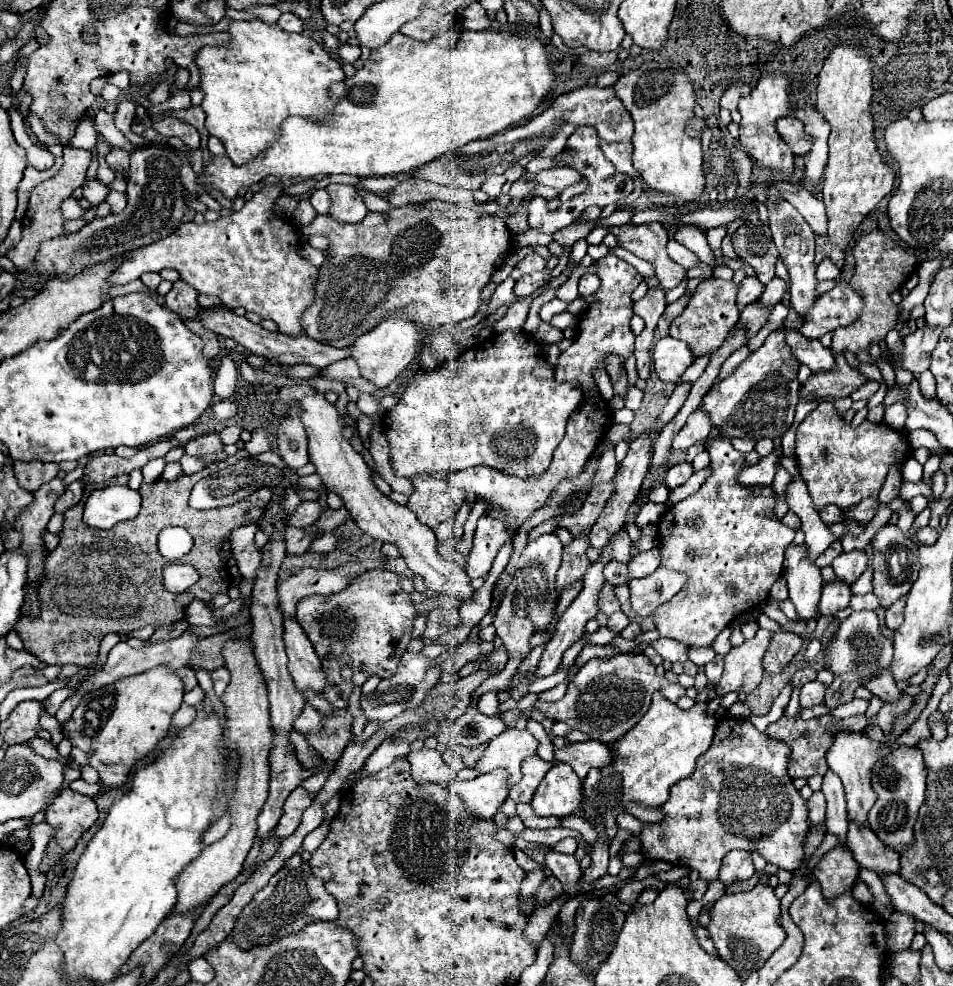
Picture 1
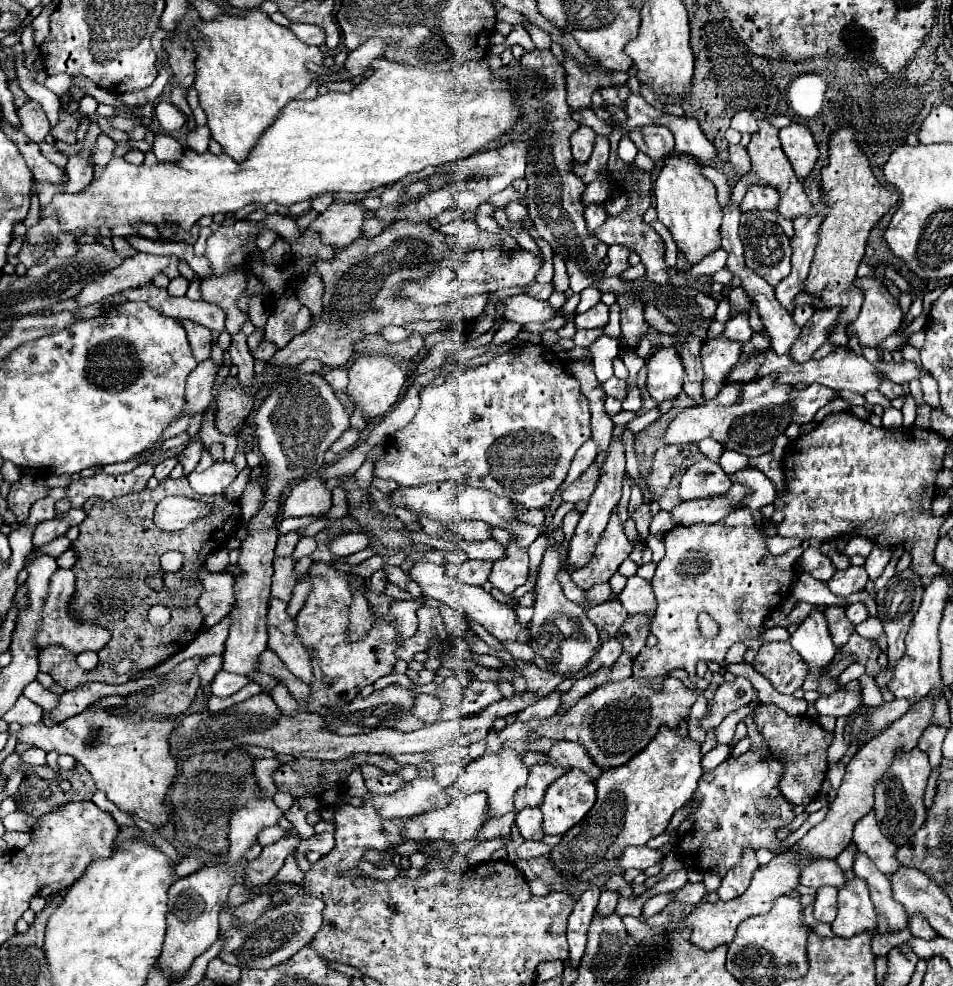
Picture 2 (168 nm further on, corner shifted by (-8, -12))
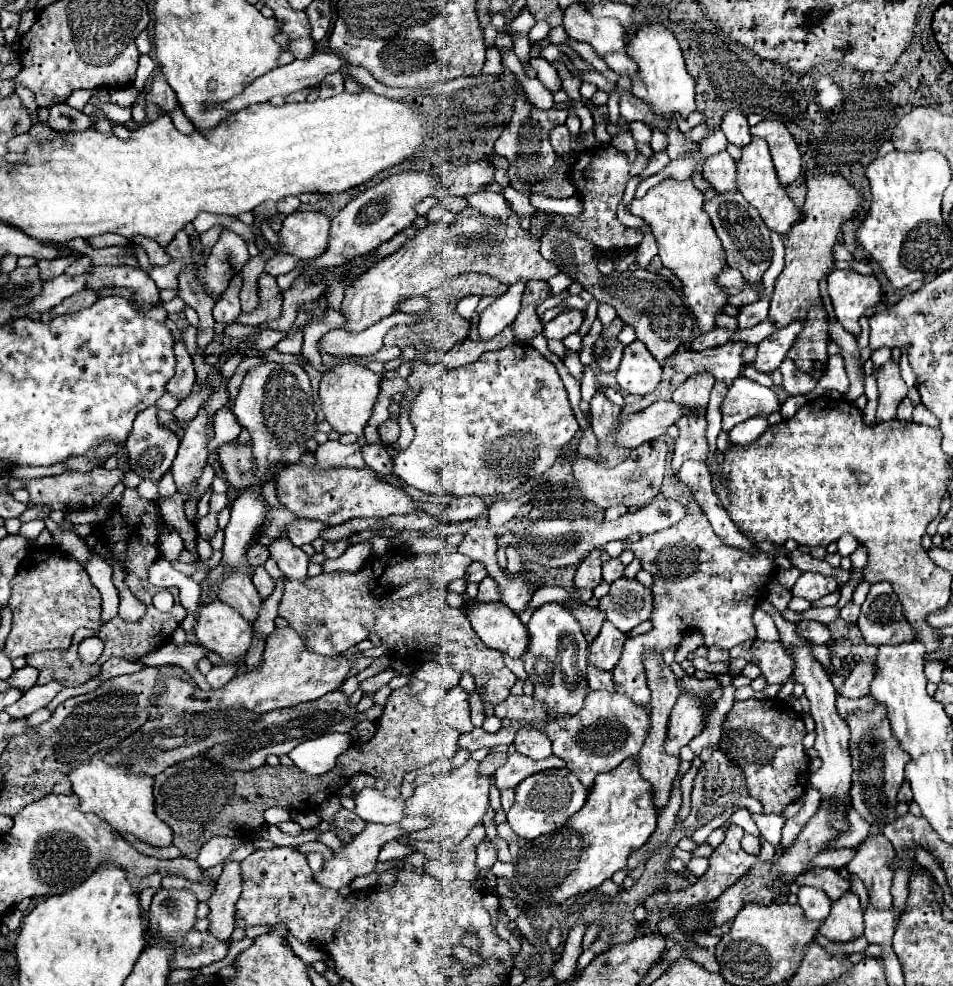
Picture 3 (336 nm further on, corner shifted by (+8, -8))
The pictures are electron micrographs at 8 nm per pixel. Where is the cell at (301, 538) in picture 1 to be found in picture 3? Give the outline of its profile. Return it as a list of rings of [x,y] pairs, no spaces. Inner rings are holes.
[[[256,567],[256,569],[254,569],[252,581],[254,581],[256,589],[260,591],[260,599],[266,599],[268,595],[272,595],[272,591],[274,591],[274,581],[272,581],[272,577],[266,573],[264,567]]]

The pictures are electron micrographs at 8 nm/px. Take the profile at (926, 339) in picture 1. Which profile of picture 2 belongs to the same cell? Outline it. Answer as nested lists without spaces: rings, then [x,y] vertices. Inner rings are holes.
[[[838,347],[836,353],[820,359],[820,361],[814,361],[810,359],[808,363],[792,363],[790,357],[778,357],[774,351],[768,351],[766,355],[766,361],[762,363],[762,367],[758,369],[756,377],[764,377],[764,375],[774,375],[776,377],[776,383],[790,383],[790,385],[796,385],[796,383],[806,383],[806,385],[812,385],[812,383],[820,383],[824,387],[830,387],[834,391],[854,391],[854,393],[866,393],[866,391],[872,391],[872,389],[878,389],[880,387],[880,379],[888,379],[892,383],[898,383],[898,385],[904,385],[904,383],[910,383],[912,379],[920,379],[922,375],[922,367],[910,363],[910,361],[876,361],[876,363],[868,363],[862,355],[856,355],[856,353],[850,353],[846,347]]]

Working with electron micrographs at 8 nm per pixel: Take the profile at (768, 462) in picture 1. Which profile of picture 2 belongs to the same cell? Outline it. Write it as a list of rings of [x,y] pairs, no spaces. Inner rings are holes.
[[[732,483],[728,495],[714,495],[694,501],[684,501],[672,509],[674,525],[692,525],[692,523],[718,523],[736,511],[742,505],[742,499],[748,497],[748,487],[742,483]]]

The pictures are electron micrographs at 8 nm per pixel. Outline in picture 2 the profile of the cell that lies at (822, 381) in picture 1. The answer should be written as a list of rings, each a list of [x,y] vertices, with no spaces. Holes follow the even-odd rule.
[[[808,385],[804,391],[794,391],[792,393],[792,403],[794,403],[794,421],[796,423],[810,423],[816,415],[818,409],[822,409],[828,401],[838,399],[838,395],[824,387],[824,385]]]

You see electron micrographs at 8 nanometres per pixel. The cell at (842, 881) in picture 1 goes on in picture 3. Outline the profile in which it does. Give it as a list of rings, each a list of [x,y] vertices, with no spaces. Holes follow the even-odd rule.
[[[848,891],[838,901],[832,903],[830,915],[820,925],[820,935],[834,943],[848,943],[862,935],[864,923],[862,923],[862,909],[858,895]]]

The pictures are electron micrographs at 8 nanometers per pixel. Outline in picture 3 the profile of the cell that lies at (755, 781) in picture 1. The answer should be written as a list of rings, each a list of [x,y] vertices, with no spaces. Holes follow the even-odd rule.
[[[834,869],[808,871],[808,873],[800,875],[800,879],[796,879],[796,883],[822,889],[831,901],[836,901],[850,889],[850,883],[846,879],[842,879]]]

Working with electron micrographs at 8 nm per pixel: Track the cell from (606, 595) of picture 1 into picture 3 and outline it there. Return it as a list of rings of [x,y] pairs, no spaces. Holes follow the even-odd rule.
[[[578,605],[572,609],[572,615],[576,621],[580,621],[582,625],[582,631],[584,631],[584,637],[588,643],[592,643],[592,639],[600,633],[600,627],[606,619],[604,613],[598,611],[598,607],[588,607],[588,605]]]

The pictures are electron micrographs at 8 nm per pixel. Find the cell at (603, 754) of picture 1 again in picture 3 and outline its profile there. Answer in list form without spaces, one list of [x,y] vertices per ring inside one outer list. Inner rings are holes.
[[[520,727],[520,731],[514,737],[514,745],[516,751],[536,761],[552,755],[552,741],[536,727]]]

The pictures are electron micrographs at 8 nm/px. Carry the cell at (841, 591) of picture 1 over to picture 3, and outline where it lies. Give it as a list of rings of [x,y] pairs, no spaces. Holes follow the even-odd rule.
[[[800,621],[796,625],[796,633],[810,643],[826,643],[830,639],[828,627],[818,621]]]

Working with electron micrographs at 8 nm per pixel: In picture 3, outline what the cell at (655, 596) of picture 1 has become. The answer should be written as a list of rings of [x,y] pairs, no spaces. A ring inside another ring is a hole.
[[[604,621],[600,635],[588,645],[588,663],[598,667],[600,671],[612,671],[620,659],[626,639],[628,637],[622,631]]]

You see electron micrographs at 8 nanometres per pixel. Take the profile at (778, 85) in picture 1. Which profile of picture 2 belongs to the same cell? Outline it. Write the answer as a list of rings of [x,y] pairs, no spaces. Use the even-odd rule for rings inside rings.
[[[768,117],[760,119],[760,127],[756,131],[756,135],[752,135],[750,143],[748,143],[748,157],[750,157],[750,163],[752,163],[752,175],[748,173],[748,179],[744,181],[738,181],[732,189],[732,203],[738,205],[744,197],[744,191],[748,191],[748,185],[756,183],[756,185],[770,185],[774,187],[778,193],[780,193],[780,207],[778,207],[778,213],[786,219],[794,219],[798,215],[808,215],[812,217],[814,211],[812,211],[812,203],[808,199],[808,195],[804,193],[804,187],[800,183],[800,179],[796,179],[796,173],[792,171],[792,165],[788,163],[788,157],[784,155],[782,147],[780,147],[780,141],[778,141],[778,127],[774,127]]]

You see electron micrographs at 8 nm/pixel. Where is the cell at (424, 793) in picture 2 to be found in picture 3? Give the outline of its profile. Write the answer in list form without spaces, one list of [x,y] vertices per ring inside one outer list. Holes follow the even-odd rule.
[[[364,789],[356,797],[356,815],[366,823],[398,823],[404,817],[404,799],[384,797],[378,789]]]

